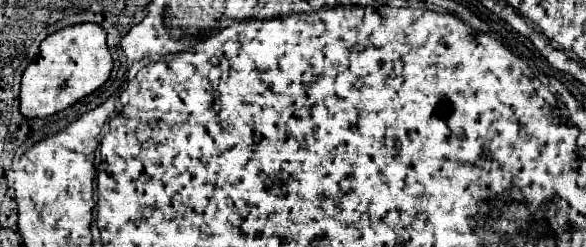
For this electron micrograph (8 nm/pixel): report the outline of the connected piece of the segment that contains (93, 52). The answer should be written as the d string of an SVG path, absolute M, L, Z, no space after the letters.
M96 23L72 25L48 35L40 43L38 57L26 67L20 85L20 113L26 119L54 115L102 87L112 71L112 57L106 47L106 31Z

